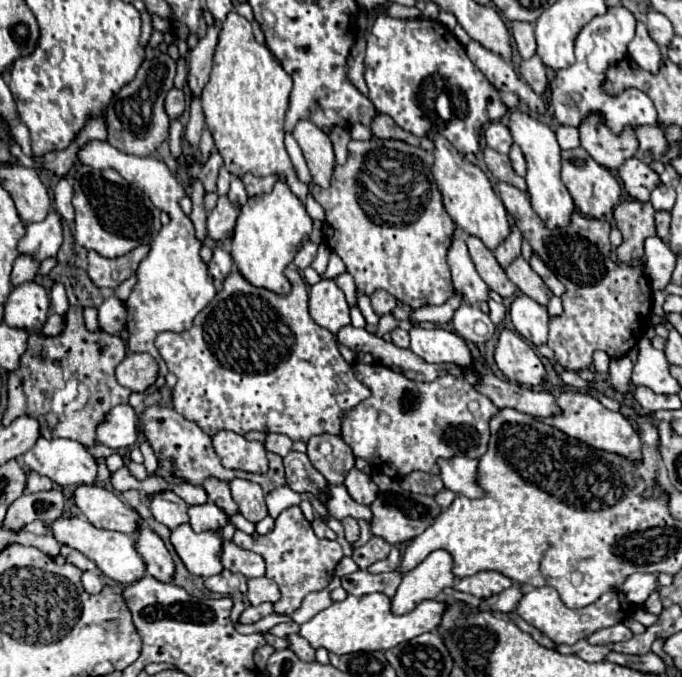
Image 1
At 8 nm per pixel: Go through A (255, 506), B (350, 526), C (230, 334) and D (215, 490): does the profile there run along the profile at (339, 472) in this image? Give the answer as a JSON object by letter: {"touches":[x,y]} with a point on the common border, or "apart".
{"A":"apart","B":"apart","C":{"touches":[322,433]},"D":"apart"}

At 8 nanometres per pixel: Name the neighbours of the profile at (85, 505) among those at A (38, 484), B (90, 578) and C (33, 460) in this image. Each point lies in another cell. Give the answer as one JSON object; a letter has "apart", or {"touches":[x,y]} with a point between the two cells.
{"A":"apart","B":"apart","C":{"touches":[86,484]}}

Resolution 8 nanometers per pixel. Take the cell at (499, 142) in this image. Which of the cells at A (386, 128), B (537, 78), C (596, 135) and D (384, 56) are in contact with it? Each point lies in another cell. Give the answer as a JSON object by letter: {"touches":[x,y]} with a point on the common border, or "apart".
{"A":"apart","B":"apart","C":"apart","D":{"touches":[490,121]}}

